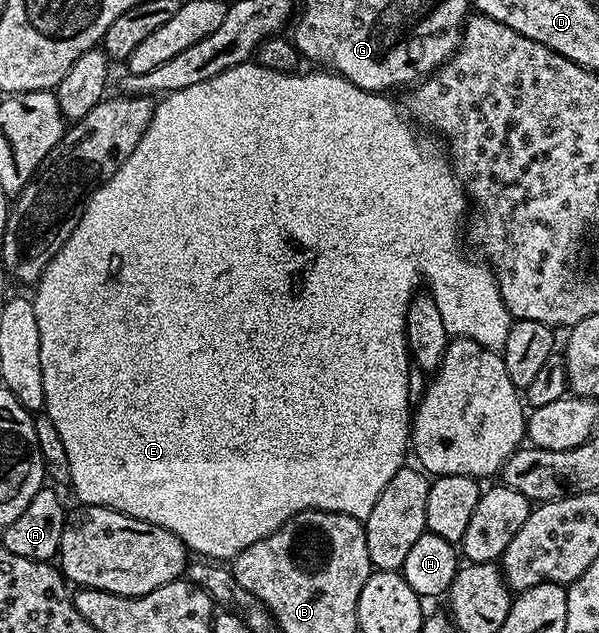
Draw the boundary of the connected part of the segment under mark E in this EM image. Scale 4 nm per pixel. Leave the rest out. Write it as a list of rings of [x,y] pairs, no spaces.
[[[250,62],[235,66],[231,70],[223,70],[223,74],[215,74],[215,78],[207,78],[207,82],[187,86],[187,90],[168,93],[162,99],[165,101],[154,107],[151,122],[143,138],[139,138],[139,146],[135,146],[131,158],[127,158],[127,162],[119,166],[119,170],[105,185],[93,191],[92,198],[85,203],[85,211],[77,220],[71,238],[67,238],[59,254],[51,258],[47,270],[35,285],[37,293],[32,293],[31,296],[35,306],[35,318],[39,318],[39,366],[43,366],[43,394],[45,395],[43,412],[55,424],[59,438],[63,440],[67,463],[70,467],[68,483],[73,484],[74,494],[81,499],[78,501],[82,505],[103,506],[127,514],[131,518],[146,520],[155,526],[163,526],[163,530],[171,530],[171,534],[178,536],[190,553],[201,558],[208,558],[213,562],[232,561],[233,557],[247,550],[247,546],[266,540],[275,530],[279,530],[281,524],[287,523],[295,514],[310,512],[312,508],[324,512],[347,514],[362,522],[371,514],[371,506],[375,506],[387,482],[391,482],[391,478],[395,478],[397,471],[406,463],[405,452],[407,456],[407,449],[411,444],[411,404],[409,408],[411,361],[405,337],[405,319],[409,302],[415,295],[413,287],[416,286],[420,276],[429,283],[428,295],[435,298],[435,306],[439,306],[439,314],[443,314],[443,326],[447,326],[450,337],[466,336],[479,342],[484,348],[501,350],[507,342],[511,323],[509,311],[501,297],[501,288],[497,284],[497,277],[494,276],[492,268],[480,259],[472,260],[461,249],[463,221],[467,216],[467,197],[460,180],[454,173],[446,149],[442,145],[440,148],[436,144],[438,143],[436,139],[433,141],[425,136],[417,136],[418,129],[406,119],[403,112],[401,117],[400,110],[388,100],[390,98],[388,95],[363,90],[344,76],[329,70],[305,71],[280,72],[264,68],[259,63]]]

